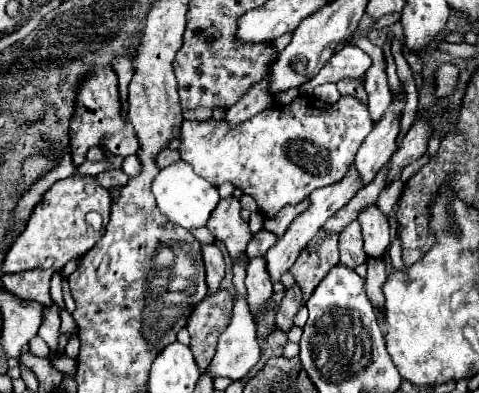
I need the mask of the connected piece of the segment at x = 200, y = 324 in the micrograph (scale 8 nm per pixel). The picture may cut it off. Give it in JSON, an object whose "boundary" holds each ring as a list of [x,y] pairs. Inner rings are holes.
{"boundary":[[[220,288],[216,294],[206,296],[190,314],[188,332],[190,332],[190,348],[194,354],[196,364],[200,370],[206,370],[210,364],[218,336],[224,332],[224,328],[230,324],[232,316],[232,294],[224,288]]]}

